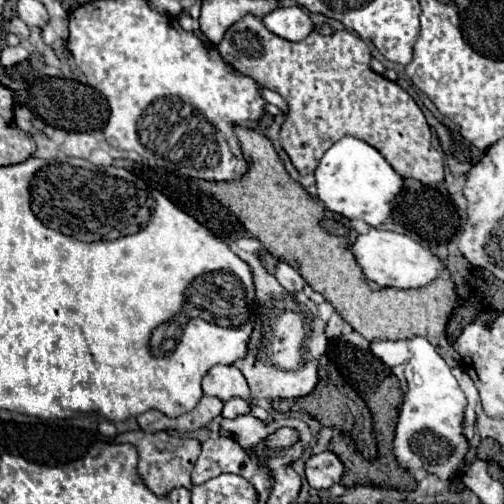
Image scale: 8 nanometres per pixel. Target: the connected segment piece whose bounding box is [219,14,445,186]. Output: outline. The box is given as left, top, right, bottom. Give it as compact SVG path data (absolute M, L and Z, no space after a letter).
M247 14L243 20L233 24L225 32L223 42L219 44L219 54L225 60L229 60L229 64L233 64L235 70L253 78L263 88L269 88L285 98L289 110L285 114L285 122L279 132L279 142L301 176L311 174L317 168L321 156L337 140L341 140L343 136L355 136L371 144L373 148L377 148L383 154L383 158L391 164L391 168L403 178L415 178L429 186L443 180L445 162L443 162L443 156L431 146L431 130L429 130L429 124L425 122L423 112L401 86L397 86L395 82L387 80L377 72L371 74L369 48L353 32L341 30L331 36L311 32L301 42L289 42L269 32L257 16Z

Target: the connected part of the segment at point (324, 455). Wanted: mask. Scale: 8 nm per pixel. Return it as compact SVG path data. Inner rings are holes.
M321 452L313 454L307 464L305 464L305 476L311 488L315 490L325 490L331 488L333 484L339 482L343 474L343 464L333 452Z

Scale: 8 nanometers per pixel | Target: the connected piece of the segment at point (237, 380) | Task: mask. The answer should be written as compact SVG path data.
M213 366L203 378L205 396L217 396L221 402L229 398L249 400L249 386L245 376L235 366Z

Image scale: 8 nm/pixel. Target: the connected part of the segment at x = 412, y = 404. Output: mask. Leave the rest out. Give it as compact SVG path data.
M413 336L407 340L407 346L411 352L411 358L405 366L409 390L399 412L393 450L397 462L403 468L425 468L427 472L433 472L439 478L447 480L449 476L457 474L469 450L469 442L465 440L461 428L467 398L451 374L449 364L437 354L427 338Z

